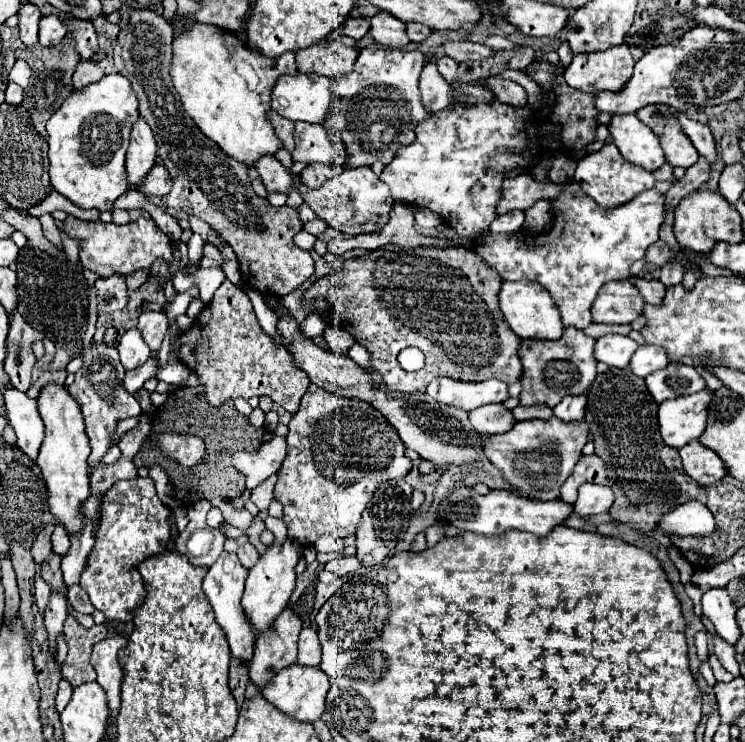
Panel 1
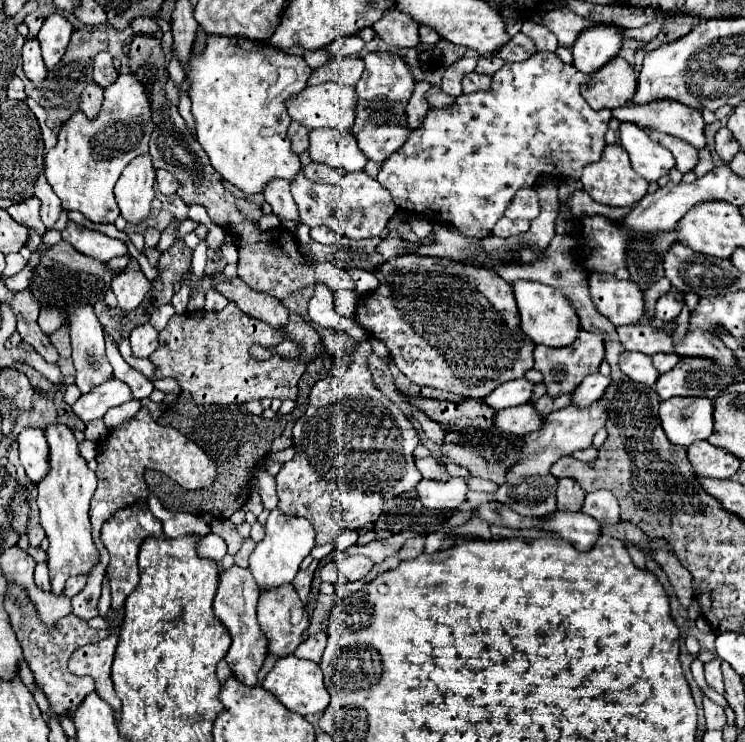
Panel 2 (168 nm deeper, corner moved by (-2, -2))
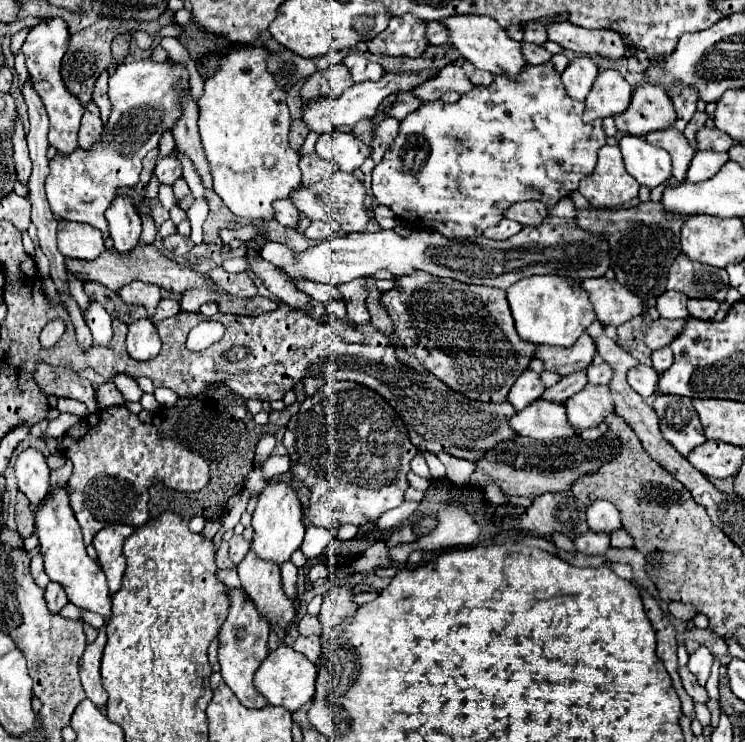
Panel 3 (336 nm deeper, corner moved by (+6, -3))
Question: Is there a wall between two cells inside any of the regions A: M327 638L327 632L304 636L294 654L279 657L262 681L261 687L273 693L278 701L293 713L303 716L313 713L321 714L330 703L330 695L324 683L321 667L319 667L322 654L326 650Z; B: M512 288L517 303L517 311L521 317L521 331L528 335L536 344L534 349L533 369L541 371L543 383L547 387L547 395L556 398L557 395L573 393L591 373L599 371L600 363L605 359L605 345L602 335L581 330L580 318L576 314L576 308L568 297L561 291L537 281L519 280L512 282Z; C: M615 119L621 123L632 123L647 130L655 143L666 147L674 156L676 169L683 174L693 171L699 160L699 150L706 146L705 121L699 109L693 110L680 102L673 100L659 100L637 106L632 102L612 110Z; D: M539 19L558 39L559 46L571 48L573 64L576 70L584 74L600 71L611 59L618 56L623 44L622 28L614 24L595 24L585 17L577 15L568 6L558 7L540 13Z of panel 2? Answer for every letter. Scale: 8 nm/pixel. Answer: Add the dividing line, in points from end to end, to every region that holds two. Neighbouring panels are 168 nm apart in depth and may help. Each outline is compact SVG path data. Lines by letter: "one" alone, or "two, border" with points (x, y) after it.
A: two, border (292, 654), (305, 658), (318, 664)
B: two, border (581, 330), (570, 344), (558, 347), (543, 344), (536, 345)
C: two, border (647, 130), (659, 130), (671, 134), (686, 140), (698, 150)
D: two, border (594, 24), (587, 29), (583, 29), (570, 47)

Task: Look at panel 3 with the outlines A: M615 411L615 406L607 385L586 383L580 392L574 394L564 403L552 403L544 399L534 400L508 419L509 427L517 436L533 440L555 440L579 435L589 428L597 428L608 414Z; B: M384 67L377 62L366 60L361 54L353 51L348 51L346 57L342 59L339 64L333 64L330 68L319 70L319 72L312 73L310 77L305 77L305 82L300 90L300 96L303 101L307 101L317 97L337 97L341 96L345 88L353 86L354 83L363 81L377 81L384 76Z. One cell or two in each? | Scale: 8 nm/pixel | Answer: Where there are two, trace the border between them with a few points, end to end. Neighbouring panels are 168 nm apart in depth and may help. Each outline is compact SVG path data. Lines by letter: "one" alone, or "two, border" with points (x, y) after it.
A: two, border (563, 403), (566, 419), (575, 434)
B: two, border (341, 62), (348, 72), (355, 82)

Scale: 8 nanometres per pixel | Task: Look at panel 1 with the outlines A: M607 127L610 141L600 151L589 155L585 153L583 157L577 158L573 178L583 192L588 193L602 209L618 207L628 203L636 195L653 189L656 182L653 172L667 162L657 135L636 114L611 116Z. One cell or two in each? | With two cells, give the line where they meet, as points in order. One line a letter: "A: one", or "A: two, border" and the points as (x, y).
A: two, border (609, 141), (625, 158), (652, 172)

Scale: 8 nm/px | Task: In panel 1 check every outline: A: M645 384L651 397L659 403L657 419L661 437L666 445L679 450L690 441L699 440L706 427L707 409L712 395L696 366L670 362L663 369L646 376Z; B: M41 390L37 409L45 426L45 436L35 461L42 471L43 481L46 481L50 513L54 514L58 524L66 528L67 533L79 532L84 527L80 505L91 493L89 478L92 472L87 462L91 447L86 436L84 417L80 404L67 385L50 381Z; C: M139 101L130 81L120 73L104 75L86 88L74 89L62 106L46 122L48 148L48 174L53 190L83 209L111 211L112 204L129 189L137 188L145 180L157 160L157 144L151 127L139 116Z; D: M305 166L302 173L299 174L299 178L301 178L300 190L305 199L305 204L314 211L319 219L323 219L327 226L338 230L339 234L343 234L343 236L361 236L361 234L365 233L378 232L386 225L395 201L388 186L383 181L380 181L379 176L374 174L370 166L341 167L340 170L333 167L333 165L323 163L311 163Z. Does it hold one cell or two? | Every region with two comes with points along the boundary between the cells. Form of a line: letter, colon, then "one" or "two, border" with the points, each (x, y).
A: two, border (706, 390), (703, 389), (684, 396), (668, 398), (659, 404)
B: one
C: two, border (138, 115), (137, 119), (130, 126), (128, 145), (125, 151), (126, 179), (129, 185)
D: two, border (339, 170), (332, 178), (326, 180), (317, 188), (312, 189), (305, 184), (300, 184)

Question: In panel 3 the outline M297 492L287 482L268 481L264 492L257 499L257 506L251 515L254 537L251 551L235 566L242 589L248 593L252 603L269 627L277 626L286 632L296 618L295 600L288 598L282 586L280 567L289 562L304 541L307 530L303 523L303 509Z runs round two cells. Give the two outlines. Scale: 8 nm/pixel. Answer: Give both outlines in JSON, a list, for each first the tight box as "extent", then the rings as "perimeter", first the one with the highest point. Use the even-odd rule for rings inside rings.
[{"extent":[251,481,307,566],"perimeter":[[[268,481],[264,492],[257,499],[257,506],[251,515],[254,537],[251,540],[251,551],[257,559],[269,560],[269,563],[282,566],[289,562],[304,541],[307,530],[303,523],[303,509],[297,492],[287,482]]]},{"extent":[235,551,297,632],"perimeter":[[[248,551],[244,560],[238,566],[235,566],[238,571],[238,577],[240,578],[240,584],[242,584],[242,589],[252,599],[252,603],[256,606],[258,614],[268,621],[269,627],[277,626],[286,632],[292,626],[297,610],[295,600],[288,598],[286,592],[284,592],[280,567],[282,566],[269,563],[269,560],[257,559],[252,551]]]}]

